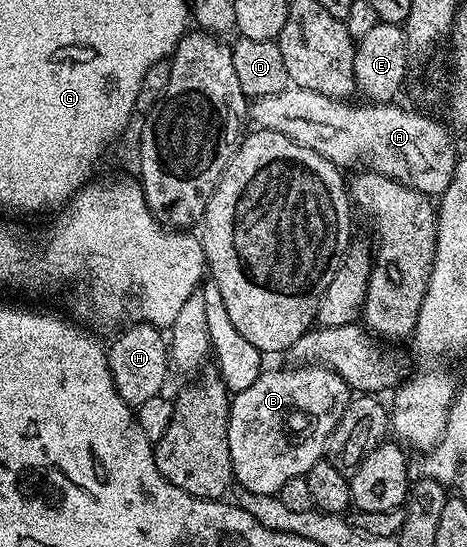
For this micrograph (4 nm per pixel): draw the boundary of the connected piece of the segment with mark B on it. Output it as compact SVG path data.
M290 365L287 371L263 370L258 380L230 400L228 453L232 453L234 483L252 493L277 496L288 481L305 477L308 469L325 456L328 437L332 429L336 429L336 421L340 421L351 398L352 388L331 367Z

